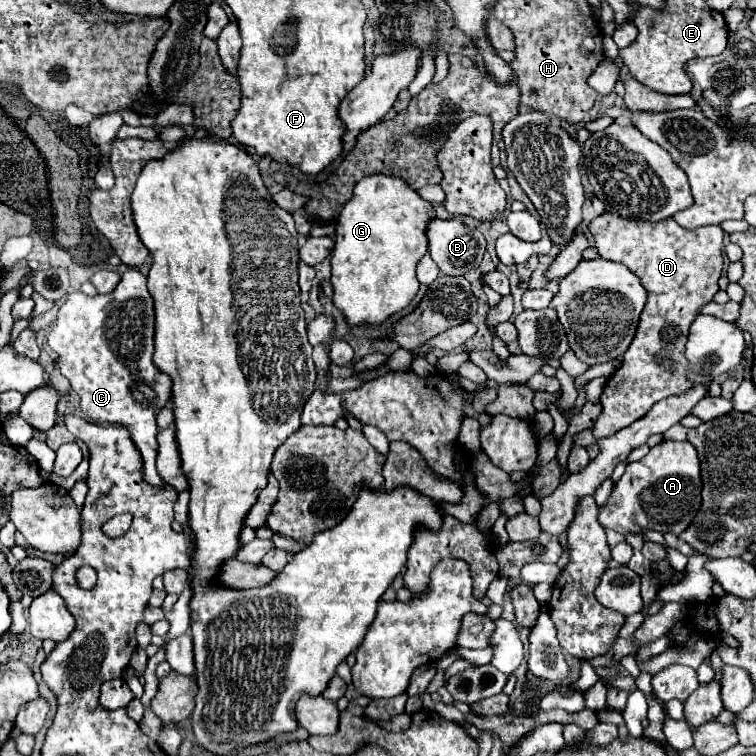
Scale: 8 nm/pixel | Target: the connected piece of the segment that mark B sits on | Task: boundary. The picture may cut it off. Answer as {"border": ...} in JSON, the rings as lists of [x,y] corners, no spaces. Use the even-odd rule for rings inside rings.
{"border":[[[459,220],[429,222],[429,252],[443,274],[463,276],[479,268],[485,254],[485,238],[479,230],[465,226]]]}

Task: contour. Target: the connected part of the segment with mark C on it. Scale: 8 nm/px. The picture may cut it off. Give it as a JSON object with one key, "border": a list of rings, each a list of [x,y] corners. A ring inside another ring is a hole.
{"border":[[[129,268],[111,294],[85,296],[81,290],[67,294],[57,322],[47,336],[47,344],[59,354],[57,366],[61,374],[81,396],[83,414],[95,422],[123,424],[143,456],[143,480],[155,488],[163,488],[165,480],[155,468],[155,416],[171,398],[171,378],[151,360],[155,350],[153,334],[155,312],[147,278],[139,268]]]}

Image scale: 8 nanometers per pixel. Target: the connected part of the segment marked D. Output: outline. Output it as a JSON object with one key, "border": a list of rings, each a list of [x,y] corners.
{"border":[[[605,212],[599,218],[595,218],[589,224],[589,232],[595,238],[595,248],[597,248],[599,256],[603,256],[607,260],[623,262],[625,266],[629,266],[629,270],[635,272],[643,280],[643,286],[649,294],[647,306],[641,314],[637,334],[633,338],[631,346],[627,348],[627,352],[623,354],[623,364],[613,376],[607,378],[605,390],[601,394],[603,412],[593,426],[593,434],[597,438],[603,438],[603,436],[611,436],[611,434],[619,432],[621,428],[629,426],[631,422],[635,422],[639,418],[643,418],[655,402],[675,396],[675,394],[683,394],[693,386],[693,382],[687,378],[689,364],[685,358],[685,342],[687,342],[689,326],[695,320],[695,314],[699,312],[699,308],[705,302],[711,302],[715,292],[719,290],[717,280],[719,280],[721,268],[723,268],[721,246],[723,246],[725,232],[721,230],[721,226],[703,226],[703,228],[687,230],[687,228],[681,228],[673,218],[667,218],[663,222],[621,220],[617,214],[611,214],[611,212]]]}

